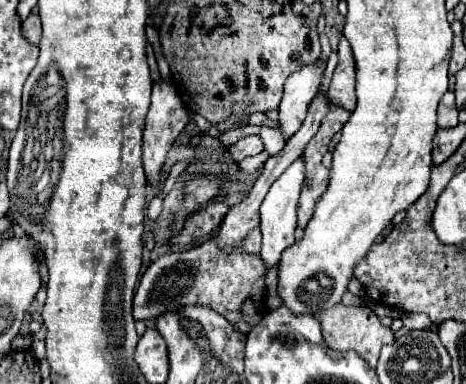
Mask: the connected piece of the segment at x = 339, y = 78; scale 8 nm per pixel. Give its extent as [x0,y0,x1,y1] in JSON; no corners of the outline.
[329,36,357,112]

